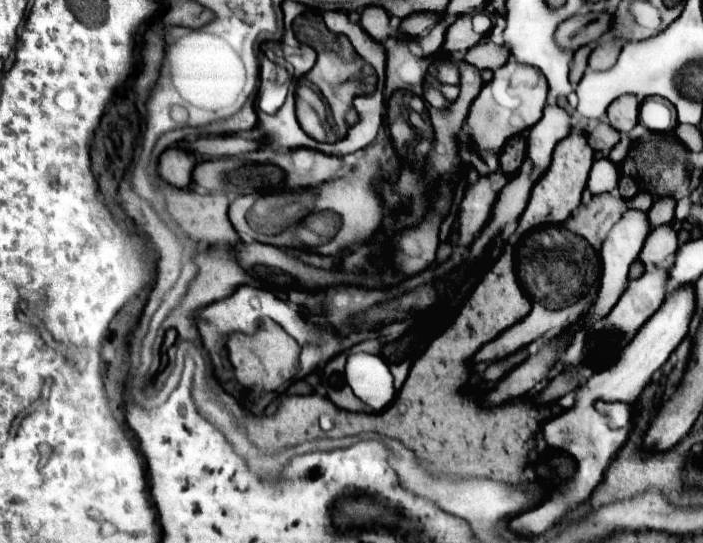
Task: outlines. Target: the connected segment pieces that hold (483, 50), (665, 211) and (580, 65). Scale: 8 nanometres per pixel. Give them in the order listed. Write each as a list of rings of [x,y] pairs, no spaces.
[[[485,42],[485,44],[477,44],[473,46],[467,54],[465,60],[469,64],[473,64],[479,70],[497,70],[499,66],[503,66],[509,60],[509,50],[505,46],[497,46],[493,42]]]
[[[659,198],[653,202],[651,210],[647,212],[649,216],[649,224],[655,228],[655,226],[661,226],[665,222],[673,222],[675,218],[675,200],[673,198]]]
[[[583,46],[583,48],[579,48],[579,50],[575,52],[575,56],[573,56],[573,70],[575,70],[577,74],[581,74],[581,72],[587,68],[589,54],[591,54],[591,48],[589,48],[589,46]]]

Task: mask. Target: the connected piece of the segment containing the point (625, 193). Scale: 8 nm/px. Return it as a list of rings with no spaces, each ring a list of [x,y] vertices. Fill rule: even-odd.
[[[623,176],[619,180],[619,190],[621,190],[621,196],[627,198],[627,200],[633,198],[639,192],[639,188],[637,188],[637,184],[635,184],[635,180],[631,176]]]

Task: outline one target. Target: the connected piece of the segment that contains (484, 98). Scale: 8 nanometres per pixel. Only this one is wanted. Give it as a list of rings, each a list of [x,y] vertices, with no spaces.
[[[541,76],[539,84],[523,98],[511,98],[509,94],[493,94],[493,80],[485,84],[477,100],[471,104],[471,112],[469,112],[469,128],[471,128],[471,138],[475,140],[477,152],[481,154],[485,150],[499,150],[507,138],[529,130],[541,118],[545,108],[545,98],[547,98],[545,76]]]

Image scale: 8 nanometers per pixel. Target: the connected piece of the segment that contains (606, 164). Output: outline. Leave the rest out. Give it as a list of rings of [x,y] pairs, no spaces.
[[[607,156],[599,158],[593,162],[589,182],[587,182],[587,192],[589,194],[601,194],[601,192],[611,192],[617,186],[619,172],[617,164],[611,162]]]

